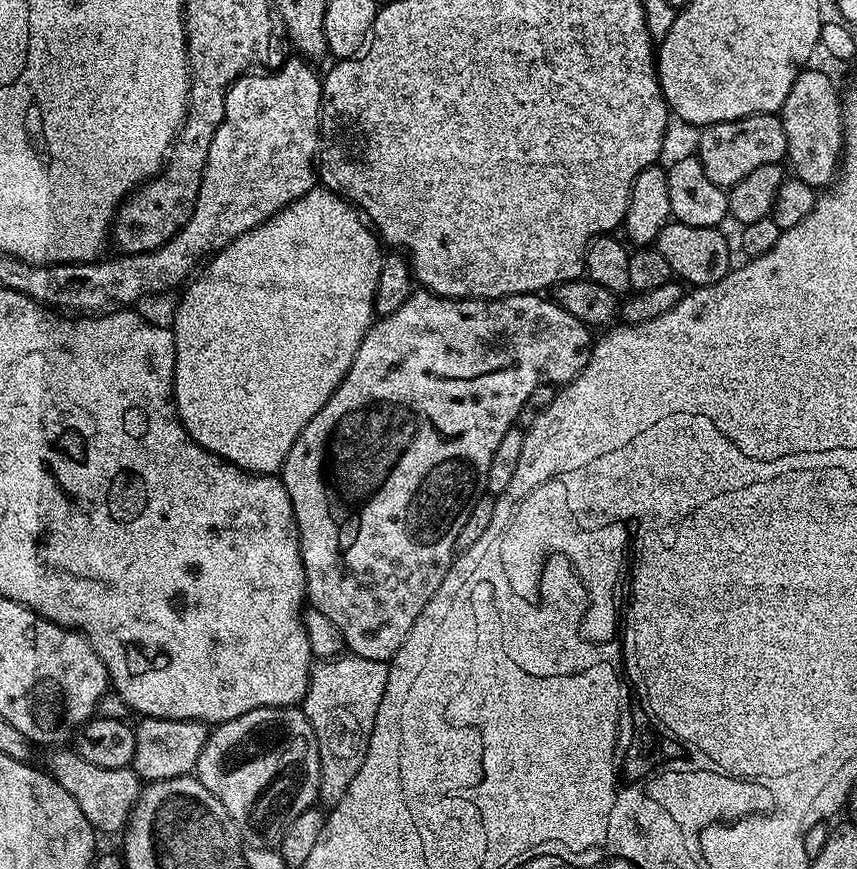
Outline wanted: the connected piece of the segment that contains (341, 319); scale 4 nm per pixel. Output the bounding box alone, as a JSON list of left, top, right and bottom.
[170,186,382,474]

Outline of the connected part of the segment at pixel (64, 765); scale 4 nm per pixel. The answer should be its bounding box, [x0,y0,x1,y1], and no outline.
[47,750,142,833]

